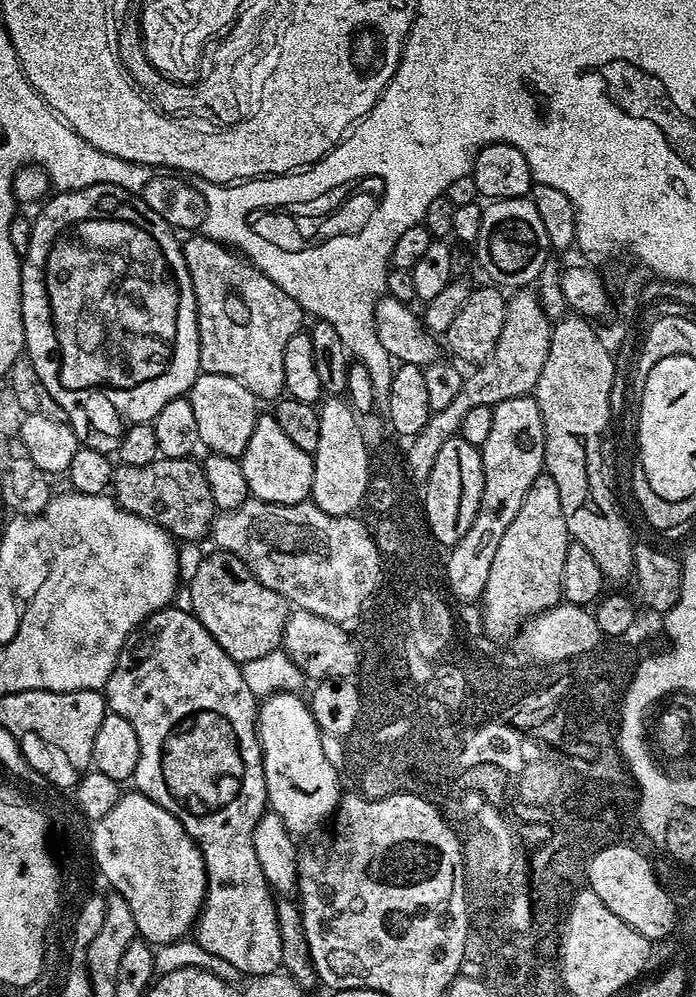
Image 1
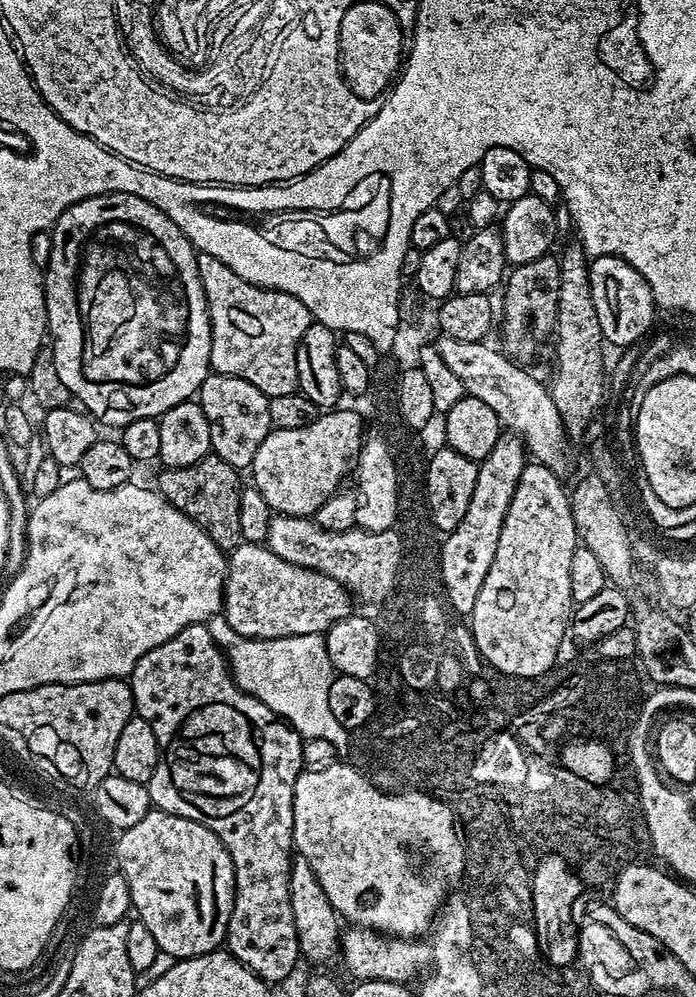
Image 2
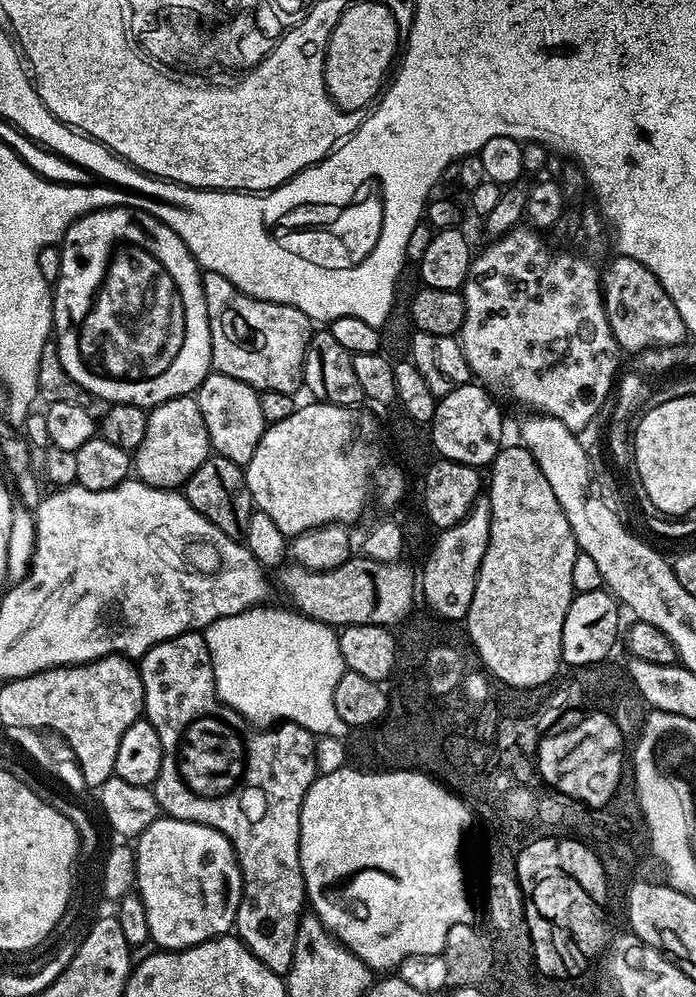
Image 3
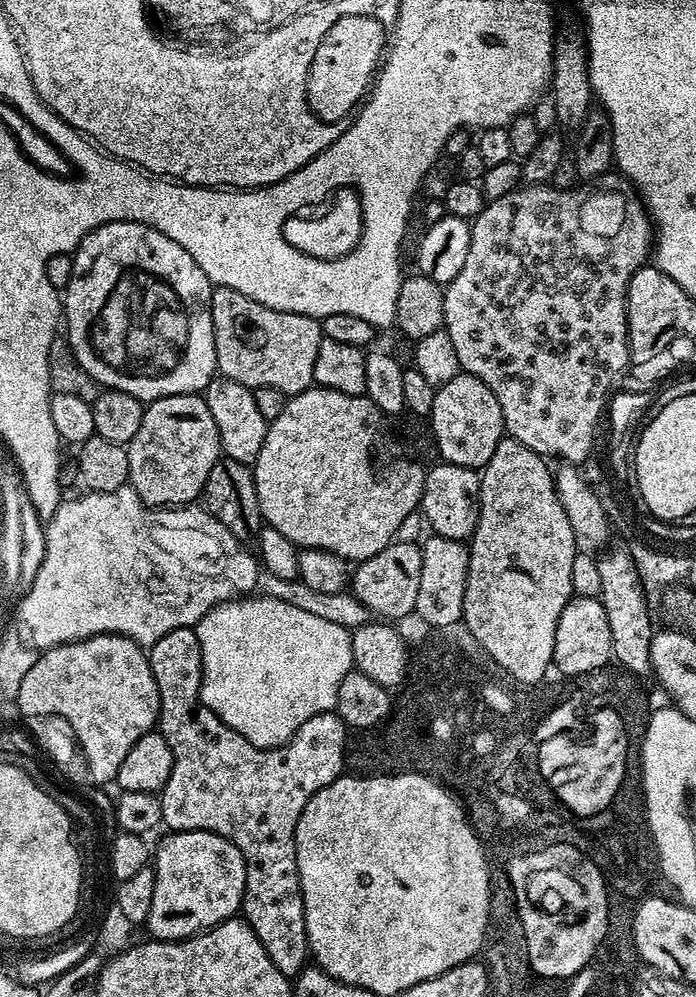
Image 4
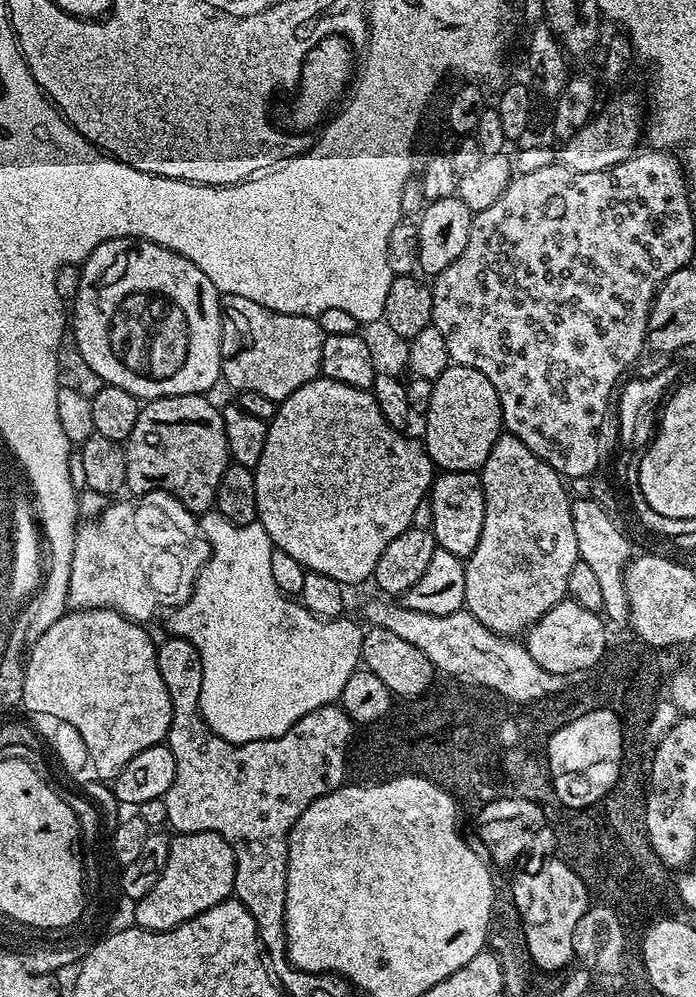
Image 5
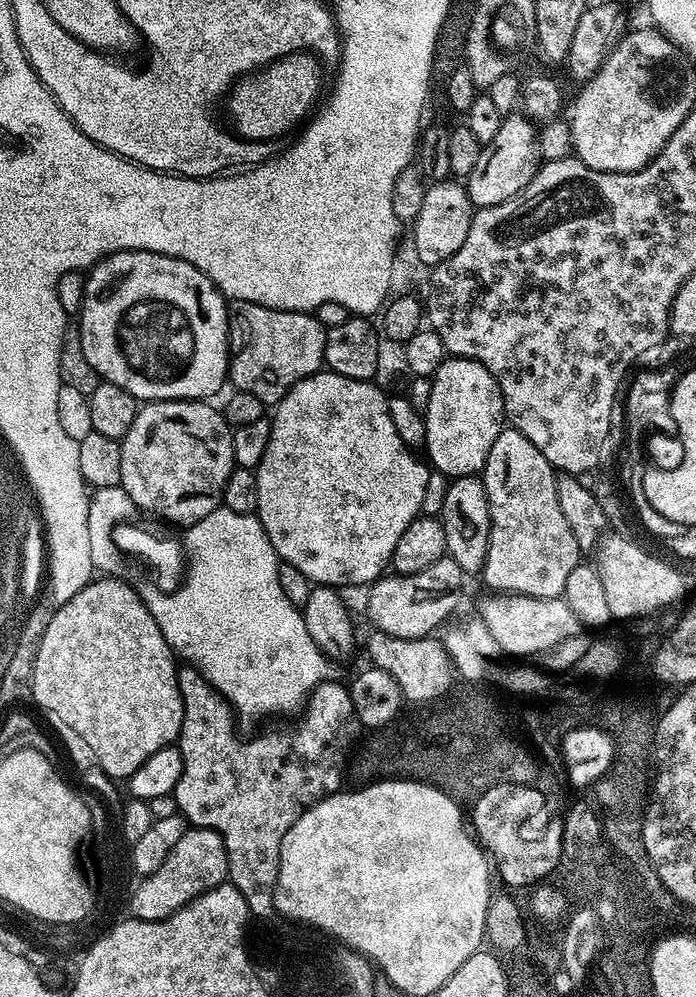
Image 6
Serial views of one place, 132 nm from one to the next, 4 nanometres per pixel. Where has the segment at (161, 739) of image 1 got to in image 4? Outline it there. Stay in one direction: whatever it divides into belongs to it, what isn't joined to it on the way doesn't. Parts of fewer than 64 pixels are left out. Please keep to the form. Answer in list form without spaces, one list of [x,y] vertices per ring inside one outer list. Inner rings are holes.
[[[195,627],[170,630],[170,634],[158,638],[158,642],[154,642],[147,649],[147,654],[150,670],[154,674],[154,682],[158,682],[158,698],[160,699],[158,731],[166,738],[166,742],[170,746],[170,754],[174,758],[170,778],[166,782],[164,791],[159,793],[162,814],[164,815],[163,823],[165,825],[169,824],[169,829],[172,832],[217,832],[220,836],[225,836],[231,844],[238,846],[238,850],[246,862],[246,882],[244,883],[244,902],[242,905],[243,919],[247,920],[248,925],[254,930],[254,934],[258,934],[258,942],[262,942],[262,950],[266,950],[270,962],[274,962],[276,969],[286,977],[295,978],[300,975],[301,970],[305,968],[310,960],[308,935],[306,934],[306,922],[304,921],[304,903],[300,893],[298,862],[296,861],[296,827],[306,802],[310,802],[310,798],[315,792],[330,786],[332,776],[336,774],[337,768],[340,767],[340,748],[348,743],[348,729],[335,711],[323,712],[306,722],[302,722],[302,726],[293,734],[291,740],[283,744],[281,748],[259,748],[251,744],[246,738],[242,738],[242,734],[230,730],[230,726],[223,724],[218,718],[218,714],[211,712],[200,700],[202,654],[198,646]]]

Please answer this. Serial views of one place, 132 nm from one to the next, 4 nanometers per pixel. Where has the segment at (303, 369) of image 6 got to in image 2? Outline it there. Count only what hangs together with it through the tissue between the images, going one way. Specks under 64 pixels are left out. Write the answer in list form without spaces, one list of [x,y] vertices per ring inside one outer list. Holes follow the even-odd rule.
[[[205,252],[196,253],[196,265],[208,301],[208,321],[212,324],[210,365],[213,373],[233,376],[258,386],[264,396],[294,394],[298,391],[296,351],[302,334],[314,322],[310,310],[285,292],[259,288],[257,284],[238,278],[230,266]]]

